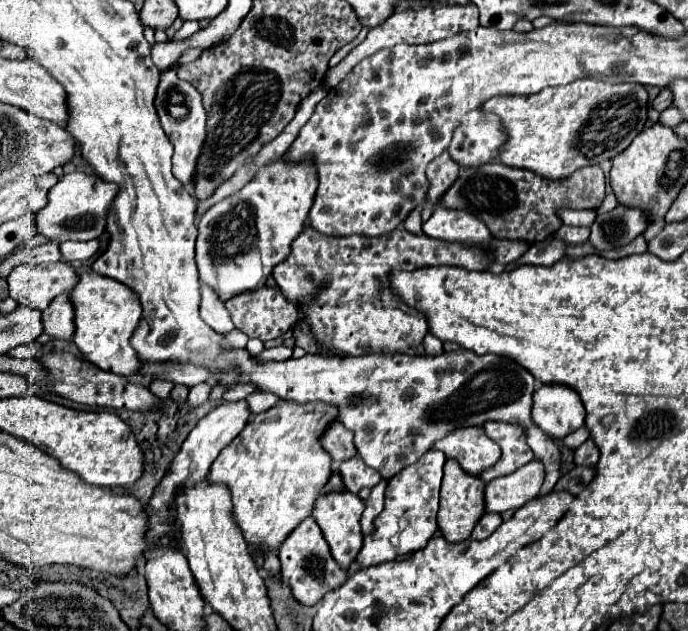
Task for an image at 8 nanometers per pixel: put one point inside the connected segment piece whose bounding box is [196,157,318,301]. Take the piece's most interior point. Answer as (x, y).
(267, 214)

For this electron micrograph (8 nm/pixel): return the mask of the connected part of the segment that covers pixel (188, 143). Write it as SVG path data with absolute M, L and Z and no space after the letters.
M168 69L162 73L158 93L156 93L156 111L162 123L162 129L170 143L174 145L174 157L172 157L172 173L184 187L194 185L196 165L202 151L202 145L206 141L206 111L202 107L202 95L188 83L178 79L176 69Z

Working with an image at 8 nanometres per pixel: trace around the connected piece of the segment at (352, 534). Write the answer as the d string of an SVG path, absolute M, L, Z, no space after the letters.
M330 491L328 495L322 493L314 503L312 517L320 525L320 529L324 533L324 539L330 545L332 557L336 559L336 563L342 569L348 569L348 563L352 563L356 559L356 555L358 555L360 547L362 547L362 541L364 541L364 535L360 531L362 511L364 511L364 501L358 495L350 493L350 491Z

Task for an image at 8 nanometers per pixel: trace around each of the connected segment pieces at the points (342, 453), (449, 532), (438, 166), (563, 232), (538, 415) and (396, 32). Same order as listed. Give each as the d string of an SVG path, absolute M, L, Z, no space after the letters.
M336 421L324 431L320 441L322 441L322 447L332 455L332 461L342 463L356 455L356 447L352 439L354 439L354 433Z
M448 459L444 465L444 479L442 479L442 491L440 491L440 511L438 511L438 527L442 537L448 543L460 543L466 541L478 523L478 519L486 513L484 509L484 487L486 483L478 477L468 475L460 469L460 465L454 459Z
M442 153L440 157L436 157L426 169L426 179L428 179L426 199L438 203L442 195L448 191L448 187L456 181L456 177L458 177L458 167L456 163L452 163L450 155Z
M562 225L560 231L556 231L556 235L560 239L564 239L566 243L570 245L578 245L578 243L584 243L590 235L590 227L568 227L568 225Z
M540 383L532 395L532 421L552 439L564 439L584 425L584 405L566 385Z
M428 3L426 7L422 9L406 9L406 11L398 11L392 15L392 19L388 19L384 25L368 31L368 37L348 53L348 57L332 67L328 73L326 73L326 81L328 85L338 85L352 69L356 63L360 63L364 57L370 57L374 55L376 51L380 49L386 49L386 47L394 47L398 43L408 43L408 45L422 45L422 43L432 43L432 41L440 41L440 39L448 39L448 37L454 37L462 31L474 31L478 29L480 23L478 23L478 11L476 11L476 5L474 3L468 3L468 5L440 5L440 3Z

